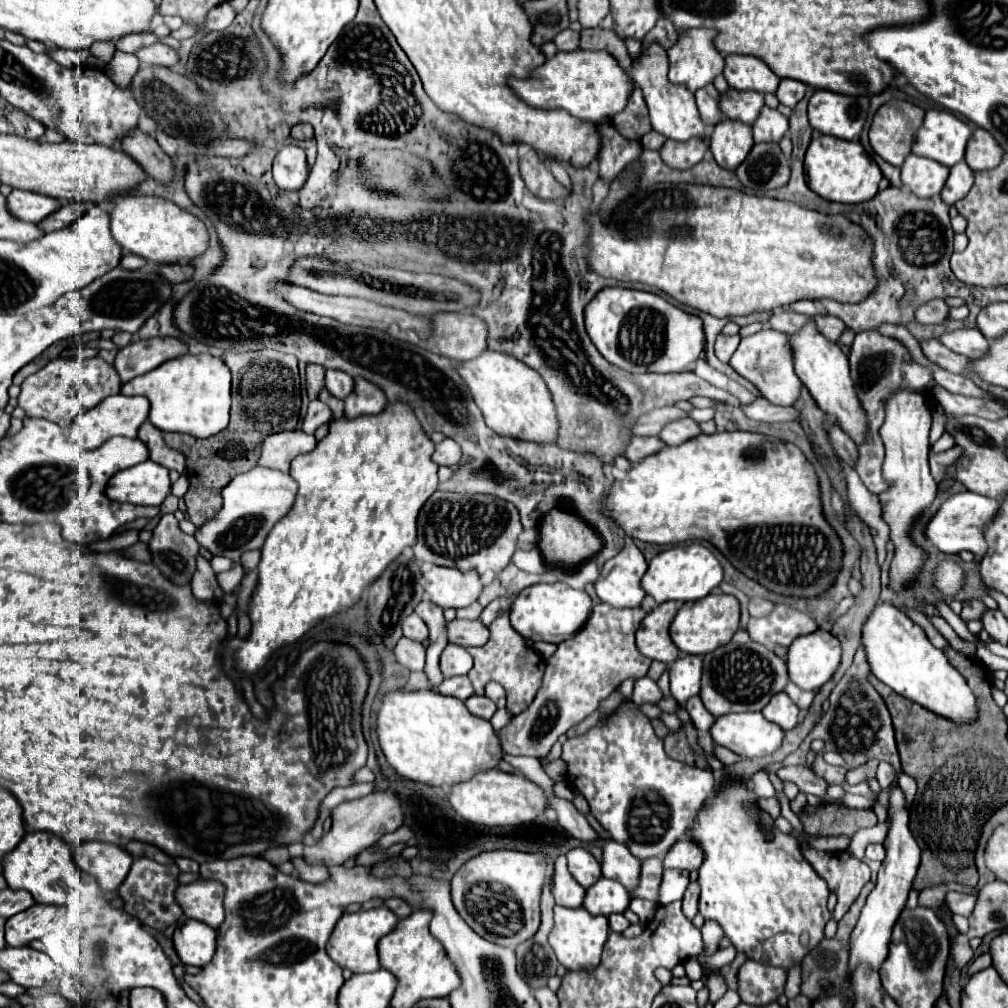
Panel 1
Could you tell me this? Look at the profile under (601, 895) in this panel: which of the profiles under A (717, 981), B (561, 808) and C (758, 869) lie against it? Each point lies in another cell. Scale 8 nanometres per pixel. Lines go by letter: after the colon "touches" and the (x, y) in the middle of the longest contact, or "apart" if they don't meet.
A: apart
B: apart
C: apart

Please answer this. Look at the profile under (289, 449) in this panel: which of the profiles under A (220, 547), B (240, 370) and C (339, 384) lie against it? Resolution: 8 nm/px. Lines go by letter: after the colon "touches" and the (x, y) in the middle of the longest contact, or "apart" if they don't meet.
A: touches (272, 468)
B: touches (272, 434)
C: apart

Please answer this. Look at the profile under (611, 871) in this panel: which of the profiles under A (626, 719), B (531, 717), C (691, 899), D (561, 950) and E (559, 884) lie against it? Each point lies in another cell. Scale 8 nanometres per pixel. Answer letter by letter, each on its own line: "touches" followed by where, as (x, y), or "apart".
A: touches (627, 848)
B: apart
C: apart
D: apart
E: apart

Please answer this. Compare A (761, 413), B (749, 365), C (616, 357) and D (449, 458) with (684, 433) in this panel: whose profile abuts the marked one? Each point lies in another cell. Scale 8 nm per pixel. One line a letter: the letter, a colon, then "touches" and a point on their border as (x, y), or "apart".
A: apart
B: apart
C: apart
D: apart

